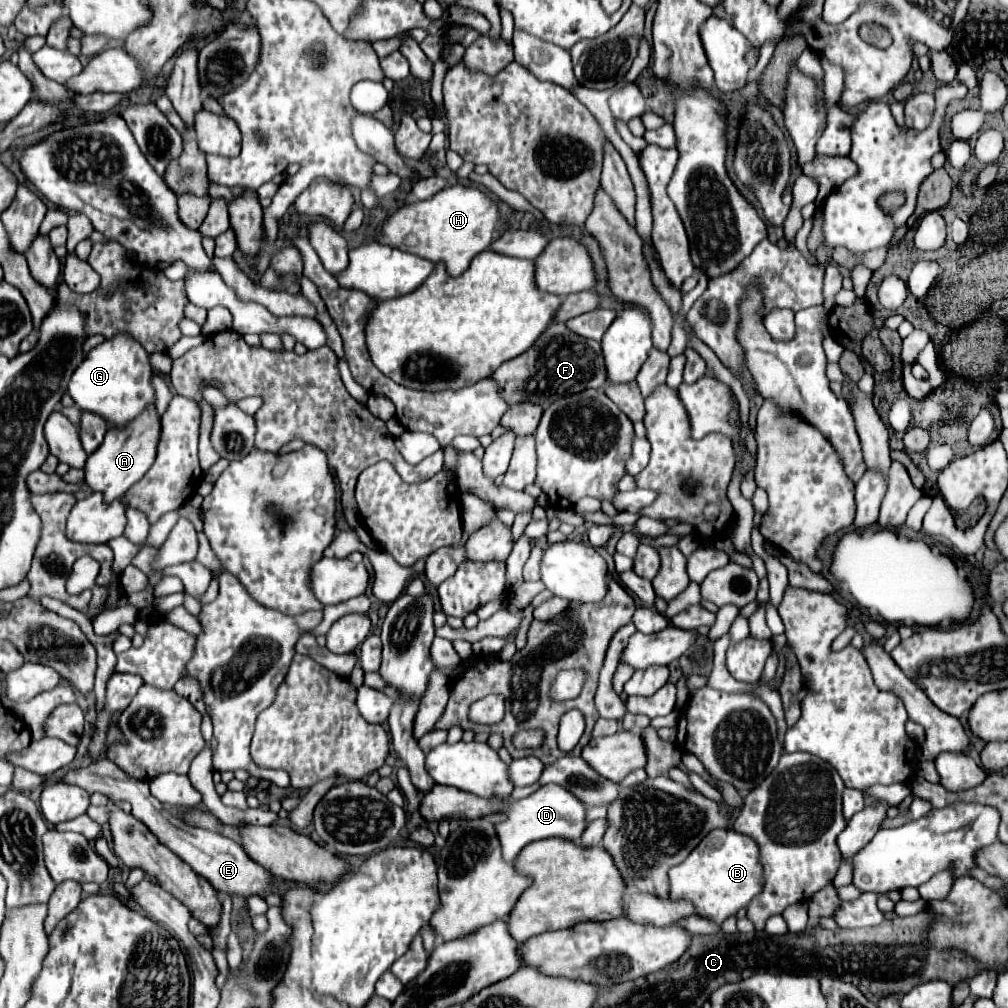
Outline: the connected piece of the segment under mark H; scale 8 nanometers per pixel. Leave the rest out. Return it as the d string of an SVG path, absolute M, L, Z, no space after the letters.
M455 185L445 187L441 193L433 195L427 201L413 201L395 211L383 225L381 243L415 253L433 263L443 259L449 275L457 277L469 267L475 255L491 247L499 225L499 207L487 193L471 185Z

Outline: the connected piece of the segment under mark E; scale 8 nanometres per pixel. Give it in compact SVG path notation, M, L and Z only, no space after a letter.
M107 757L97 763L91 763L85 769L69 771L63 781L69 781L71 785L85 787L85 791L89 791L89 793L99 791L107 797L113 797L115 801L123 801L123 799L129 801L133 805L133 815L139 821L143 821L149 827L149 831L155 833L163 845L167 845L173 853L177 853L183 861L187 861L197 875L205 877L217 891L237 895L237 897L249 897L249 895L259 895L261 891L269 889L271 873L265 867L257 865L235 841L229 841L229 839L225 839L217 833L205 831L205 829L185 825L179 817L175 817L163 809L163 805L151 795L147 781L129 777L127 773L121 773L121 769L117 769L117 765L113 765L113 761L109 761Z

